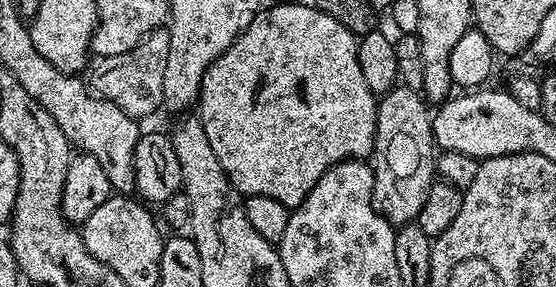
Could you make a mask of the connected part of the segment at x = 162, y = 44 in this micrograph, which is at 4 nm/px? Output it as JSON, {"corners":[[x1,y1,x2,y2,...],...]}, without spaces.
{"corners":[[153,30,127,50,113,51,112,55,97,59,90,84,105,100,114,102,126,114,143,118,164,102,162,74,166,74,166,54,168,53,168,33]]}

